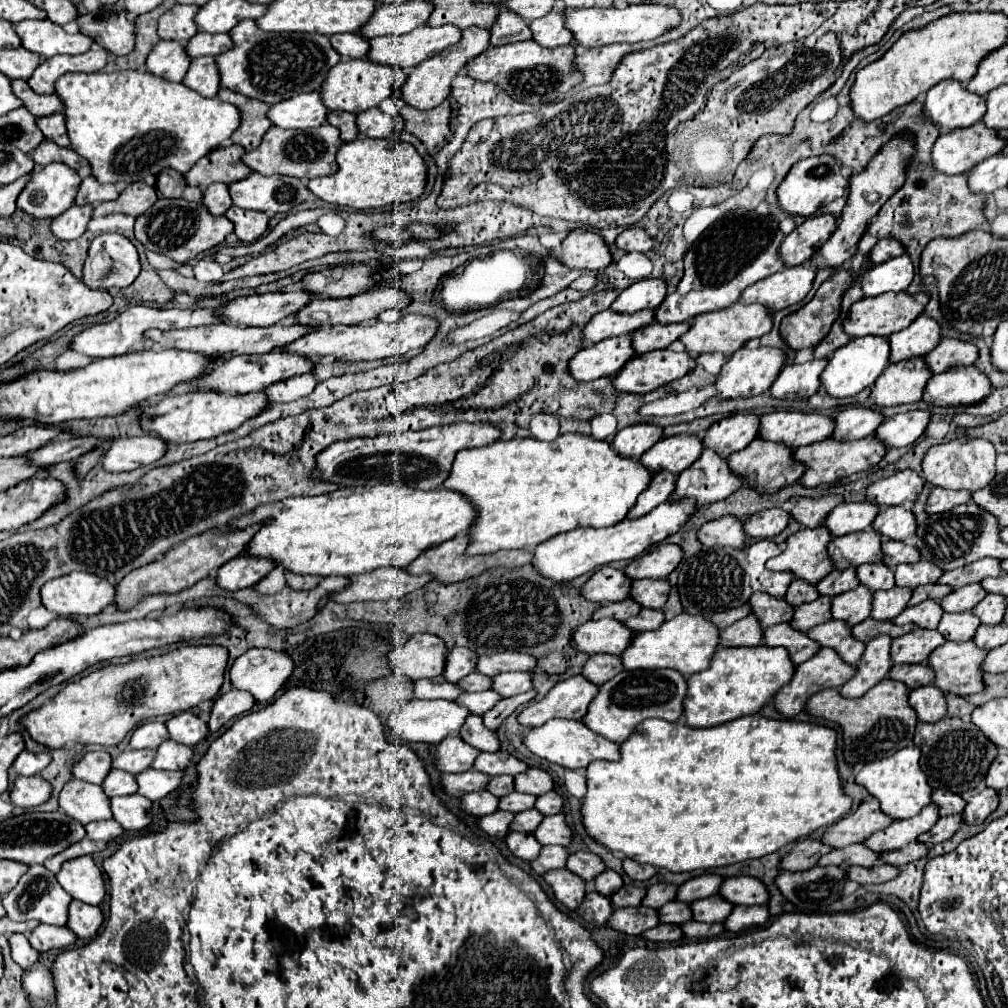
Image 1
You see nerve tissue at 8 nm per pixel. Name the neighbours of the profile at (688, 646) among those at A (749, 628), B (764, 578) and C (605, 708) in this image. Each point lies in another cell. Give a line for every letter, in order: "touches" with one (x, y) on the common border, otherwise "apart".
A: touches (720, 637)
B: touches (697, 614)
C: touches (657, 668)

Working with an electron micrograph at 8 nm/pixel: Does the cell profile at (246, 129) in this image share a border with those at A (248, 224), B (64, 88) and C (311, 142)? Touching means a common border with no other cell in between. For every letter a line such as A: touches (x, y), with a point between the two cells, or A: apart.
A: apart
B: touches (239, 111)
C: touches (261, 140)

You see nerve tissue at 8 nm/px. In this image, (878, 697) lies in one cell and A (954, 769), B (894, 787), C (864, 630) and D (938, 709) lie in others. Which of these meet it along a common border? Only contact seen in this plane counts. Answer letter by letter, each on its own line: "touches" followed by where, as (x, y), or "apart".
A: touches (914, 732)
B: touches (890, 755)
C: apart
D: touches (912, 707)

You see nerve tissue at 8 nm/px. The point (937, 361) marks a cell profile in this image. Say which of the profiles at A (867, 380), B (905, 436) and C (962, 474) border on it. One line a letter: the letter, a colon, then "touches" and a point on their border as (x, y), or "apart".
A: apart
B: apart
C: apart

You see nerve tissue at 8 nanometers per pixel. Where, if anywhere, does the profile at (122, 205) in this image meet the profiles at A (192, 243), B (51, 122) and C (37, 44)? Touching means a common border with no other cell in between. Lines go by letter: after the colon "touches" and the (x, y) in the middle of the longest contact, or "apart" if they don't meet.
A: touches (147, 208)
B: apart
C: apart

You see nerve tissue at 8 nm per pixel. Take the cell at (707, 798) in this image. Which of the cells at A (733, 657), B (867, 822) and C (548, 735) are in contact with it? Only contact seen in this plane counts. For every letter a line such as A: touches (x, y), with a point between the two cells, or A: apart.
A: touches (719, 724)
B: touches (839, 819)
C: touches (606, 759)

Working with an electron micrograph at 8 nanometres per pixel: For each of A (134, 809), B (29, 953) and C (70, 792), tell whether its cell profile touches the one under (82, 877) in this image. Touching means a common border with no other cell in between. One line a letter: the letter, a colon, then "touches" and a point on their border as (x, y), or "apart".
A: apart
B: apart
C: apart

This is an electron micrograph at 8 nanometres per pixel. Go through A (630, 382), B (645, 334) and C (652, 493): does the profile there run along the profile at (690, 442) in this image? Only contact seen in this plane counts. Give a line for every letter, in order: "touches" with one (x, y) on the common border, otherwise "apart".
A: apart
B: apart
C: touches (665, 471)

